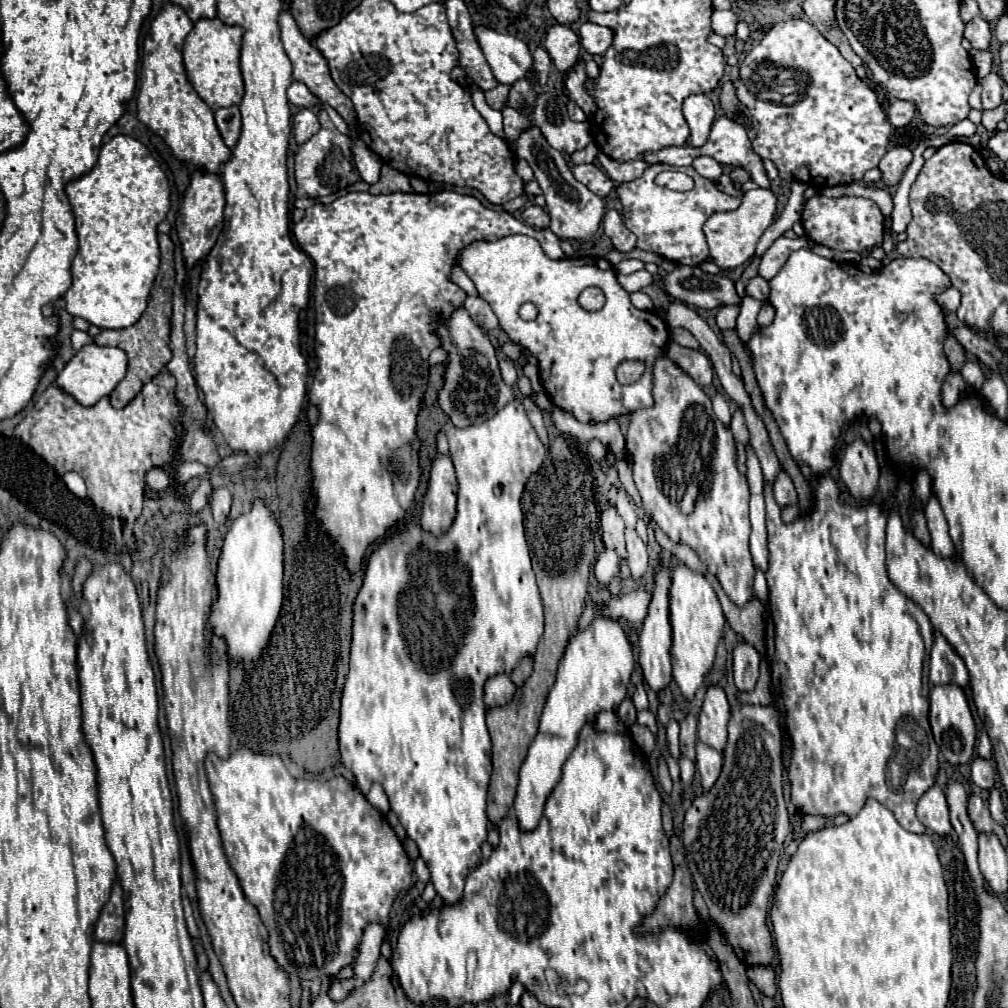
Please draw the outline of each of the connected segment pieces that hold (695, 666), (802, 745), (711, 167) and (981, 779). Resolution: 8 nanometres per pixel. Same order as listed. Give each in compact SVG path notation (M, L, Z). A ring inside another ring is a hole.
M678 564L672 570L670 622L672 622L672 646L670 650L672 677L680 686L684 700L692 702L696 698L696 692L702 688L708 670L712 668L726 618L724 618L722 606L716 598L714 588L710 586L710 582L702 574L690 570L684 564Z
M826 476L820 480L816 490L816 508L810 516L796 518L792 524L784 524L780 518L780 506L774 500L772 486L764 484L766 496L766 526L768 526L768 548L770 548L770 568L766 572L768 590L770 590L770 618L774 622L774 668L772 668L772 692L776 704L782 708L788 732L792 736L792 758L790 758L790 794L792 804L800 808L802 814L820 814L820 816L836 816L840 812L854 818L866 804L866 800L878 800L886 806L900 822L902 828L914 834L924 834L926 826L920 824L916 818L916 802L918 798L934 784L938 774L938 746L932 738L932 730L928 724L928 698L922 696L922 668L926 646L918 628L918 620L928 620L918 604L914 604L908 596L904 596L886 574L886 554L884 554L884 530L886 530L886 512L876 506L868 504L864 508L852 508L838 500L838 486L836 482Z
M699 156L694 159L692 166L701 176L710 178L710 180L714 180L714 182L722 176L722 166L720 166L714 158Z
M974 758L972 762L972 782L982 790L994 788L994 768L984 758Z

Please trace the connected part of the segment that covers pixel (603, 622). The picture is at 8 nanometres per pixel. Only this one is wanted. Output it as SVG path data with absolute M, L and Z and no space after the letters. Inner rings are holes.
M596 616L590 626L594 628L586 628L570 640L566 654L560 660L556 682L550 688L540 720L540 732L530 744L528 756L520 768L514 814L522 832L530 832L540 824L544 802L562 774L566 756L570 756L578 742L580 728L598 712L616 710L626 696L626 686L634 670L634 656L622 622Z

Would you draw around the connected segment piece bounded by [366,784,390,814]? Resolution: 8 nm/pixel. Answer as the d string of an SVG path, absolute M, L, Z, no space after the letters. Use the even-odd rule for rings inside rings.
M374 784L374 786L370 788L370 792L368 792L366 798L368 798L370 804L372 804L374 808L378 808L382 814L386 814L386 812L390 810L390 804L388 804L388 800L386 800L386 792L384 792L384 788L382 788L380 784Z

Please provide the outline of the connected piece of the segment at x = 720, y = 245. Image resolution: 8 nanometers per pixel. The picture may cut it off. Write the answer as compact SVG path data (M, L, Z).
M756 188L756 190L748 190L742 196L742 204L736 210L712 214L704 224L704 234L708 238L708 246L714 262L722 270L734 270L738 266L744 266L754 256L756 242L760 240L764 230L772 224L772 218L776 216L776 208L778 208L778 196L768 188Z

